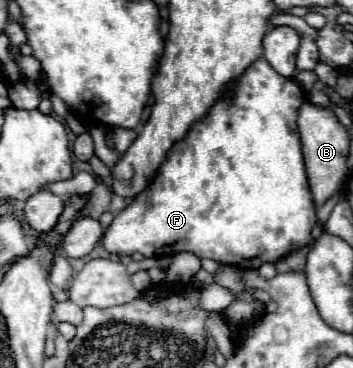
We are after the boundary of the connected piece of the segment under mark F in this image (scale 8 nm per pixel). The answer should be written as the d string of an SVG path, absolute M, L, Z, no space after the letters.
M257 59L239 79L237 87L233 87L231 101L219 101L203 121L193 125L187 137L173 145L155 181L125 211L115 215L103 233L103 249L115 255L141 253L143 257L173 257L189 251L199 259L213 259L241 269L259 269L263 263L277 263L277 259L293 249L305 247L317 215L295 123L303 99L303 91L295 79L281 77L265 59Z

